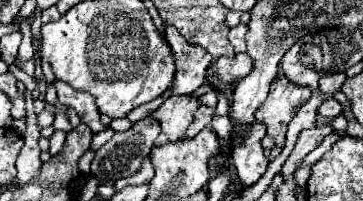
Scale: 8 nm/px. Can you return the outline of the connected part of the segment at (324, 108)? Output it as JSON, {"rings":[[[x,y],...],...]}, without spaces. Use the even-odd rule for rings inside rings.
{"rings":[[[329,98],[329,100],[325,100],[321,106],[319,106],[319,114],[321,116],[325,116],[325,118],[335,118],[335,116],[339,116],[341,114],[341,104],[335,100],[335,98]]]}

